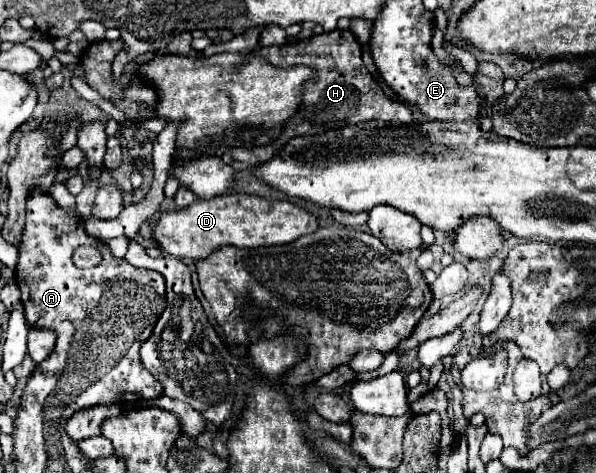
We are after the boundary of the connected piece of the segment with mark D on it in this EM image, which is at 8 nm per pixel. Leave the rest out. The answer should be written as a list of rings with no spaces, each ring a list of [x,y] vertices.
[[[221,194],[209,200],[195,200],[189,208],[161,210],[153,238],[163,252],[177,258],[207,258],[223,244],[237,248],[259,248],[289,244],[319,228],[315,216],[287,200],[269,200],[249,194]]]

